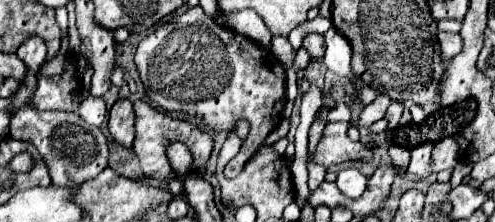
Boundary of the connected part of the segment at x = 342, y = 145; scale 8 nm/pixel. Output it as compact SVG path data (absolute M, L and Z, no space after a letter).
M329 122L323 130L323 138L317 146L315 160L329 168L331 164L341 164L347 160L369 160L371 154L361 142L353 142L347 136L349 122Z

